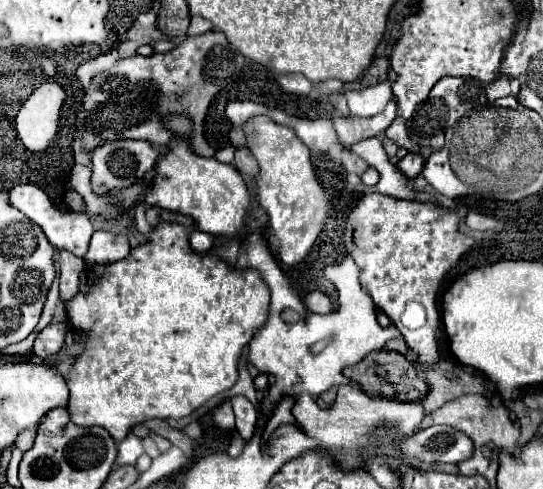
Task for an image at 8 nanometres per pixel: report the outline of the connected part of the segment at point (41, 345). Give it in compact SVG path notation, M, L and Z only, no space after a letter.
M56 322L56 324L48 324L42 332L38 332L36 342L34 342L34 354L38 358L48 358L52 354L56 354L66 340L66 334L70 330L68 322Z

